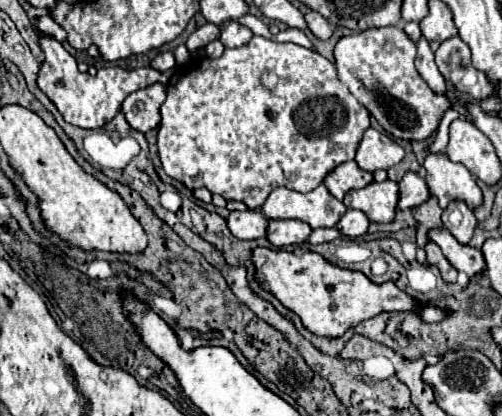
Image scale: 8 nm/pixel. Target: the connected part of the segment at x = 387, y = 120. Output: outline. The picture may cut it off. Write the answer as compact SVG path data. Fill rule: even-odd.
M379 27L379 29L367 29L357 35L341 37L335 45L335 65L339 73L339 81L357 97L357 101L377 119L377 123L393 137L403 141L425 141L429 139L447 109L451 109L451 99L447 93L435 93L417 73L415 69L415 43L403 33L399 27Z

